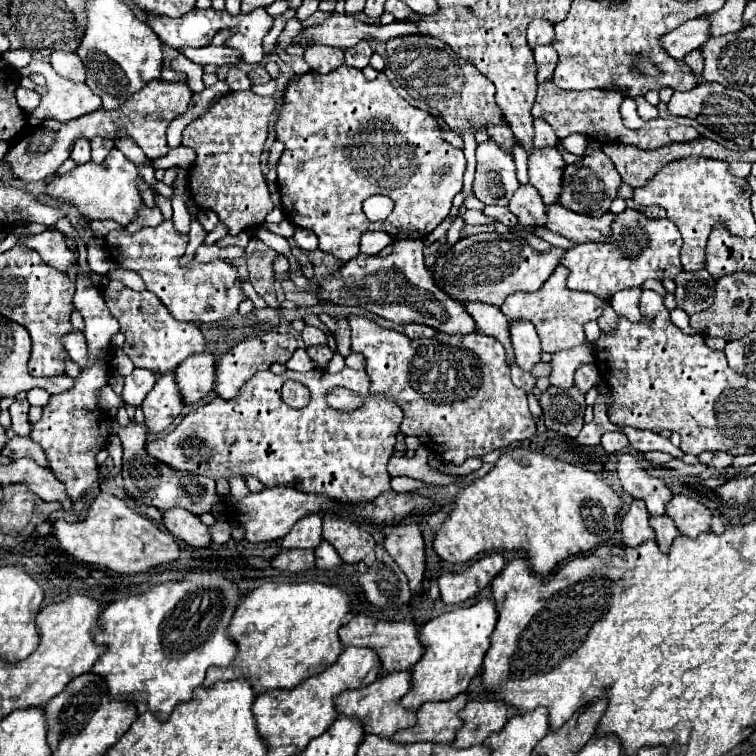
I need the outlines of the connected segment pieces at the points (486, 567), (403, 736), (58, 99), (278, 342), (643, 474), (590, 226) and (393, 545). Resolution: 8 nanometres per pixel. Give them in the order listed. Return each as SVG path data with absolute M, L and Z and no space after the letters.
M493 553L489 557L483 557L479 561L475 561L467 573L449 573L439 577L439 591L441 591L441 601L447 605L457 605L457 603L465 603L471 597L475 597L481 589L485 589L495 577L497 573L503 569L505 561L499 553Z
M461 693L451 701L425 703L417 709L417 723L411 729L397 731L391 739L401 743L411 741L433 741L433 743L451 743L457 729L463 725L459 711L467 705L467 695Z
M35 59L19 73L23 77L31 73L41 73L47 79L47 95L41 97L41 105L31 113L33 117L54 118L60 122L67 122L103 107L101 97L97 97L85 83L73 83L57 75L45 61Z
M271 331L271 333L261 333L261 335L255 335L255 337L239 341L225 355L217 357L217 361L215 361L215 385L213 385L213 391L221 399L237 397L241 385L247 383L257 371L265 371L273 363L283 363L285 365L291 359L291 355L295 353L295 349L297 349L297 339L291 333Z
M623 453L619 457L617 475L633 499L645 501L649 515L665 515L665 501L669 501L671 491L653 469L643 469L635 453Z
M563 205L547 207L549 223L547 229L559 233L575 243L593 243L593 241L609 241L611 225L615 221L613 213L605 213L603 217L579 215Z
M415 523L395 525L385 537L385 549L409 579L413 595L419 595L425 575L425 543Z

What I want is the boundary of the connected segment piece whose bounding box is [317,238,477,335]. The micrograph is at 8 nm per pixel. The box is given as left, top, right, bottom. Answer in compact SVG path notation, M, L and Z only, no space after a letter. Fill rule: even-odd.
M399 239L393 243L393 253L387 257L369 257L359 253L355 259L347 261L341 269L333 271L317 287L319 299L335 305L357 305L393 323L423 323L443 333L473 333L477 325L465 307L445 295L433 281L431 271L423 261L423 241L421 239ZM427 301L437 301L427 305Z

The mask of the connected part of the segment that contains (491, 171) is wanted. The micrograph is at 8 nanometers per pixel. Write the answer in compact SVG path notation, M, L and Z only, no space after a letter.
M485 141L477 147L477 171L473 193L485 205L507 205L517 191L513 157L501 151L495 141Z

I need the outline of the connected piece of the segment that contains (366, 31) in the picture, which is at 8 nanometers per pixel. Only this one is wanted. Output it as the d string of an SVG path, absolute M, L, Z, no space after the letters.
M329 15L329 19L323 25L307 27L301 35L301 39L309 39L309 45L331 45L349 49L357 45L357 41L389 41L393 37L403 35L417 35L419 29L411 21L393 21L389 25L371 25L363 23L353 15Z

